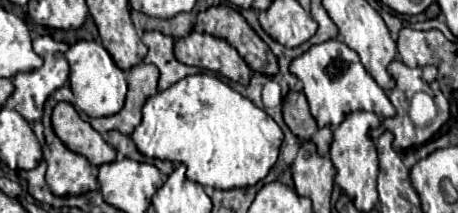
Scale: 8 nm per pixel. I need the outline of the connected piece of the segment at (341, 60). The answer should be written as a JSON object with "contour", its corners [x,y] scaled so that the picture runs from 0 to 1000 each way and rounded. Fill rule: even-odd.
{"contour":[[[738,183],[681,211],[664,258],[633,296],[633,333],[659,380],[664,446],[677,484],[677,531],[694,568],[694,596],[734,596],[769,521],[812,521],[830,549],[865,540],[865,512],[856,502],[838,418],[786,296],[782,249]]]}

